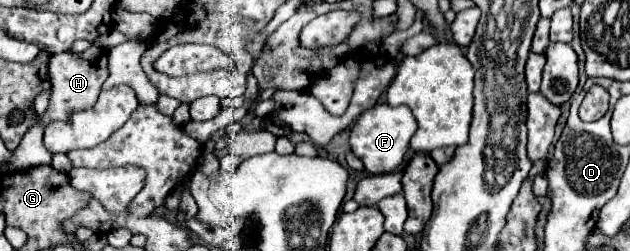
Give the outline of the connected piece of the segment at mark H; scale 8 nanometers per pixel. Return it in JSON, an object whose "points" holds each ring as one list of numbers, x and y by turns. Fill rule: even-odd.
{"points":[[57,53,49,57,49,77,51,77,51,85,53,85,53,93,51,93,51,105,43,115,43,125,47,125,49,121,55,119,67,119,69,113,73,111,81,111,81,109,89,109,95,105,97,95,101,91,103,81,107,79,107,67,103,63,89,63,83,55,79,53]]}

